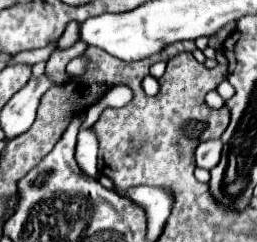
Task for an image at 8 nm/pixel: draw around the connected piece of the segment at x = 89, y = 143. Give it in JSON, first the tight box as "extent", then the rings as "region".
{"extent":[75,128,99,178],"region":[[[91,128],[79,132],[77,148],[75,148],[75,160],[87,176],[97,178],[97,174],[99,174],[97,172],[97,138],[95,138]]]}

